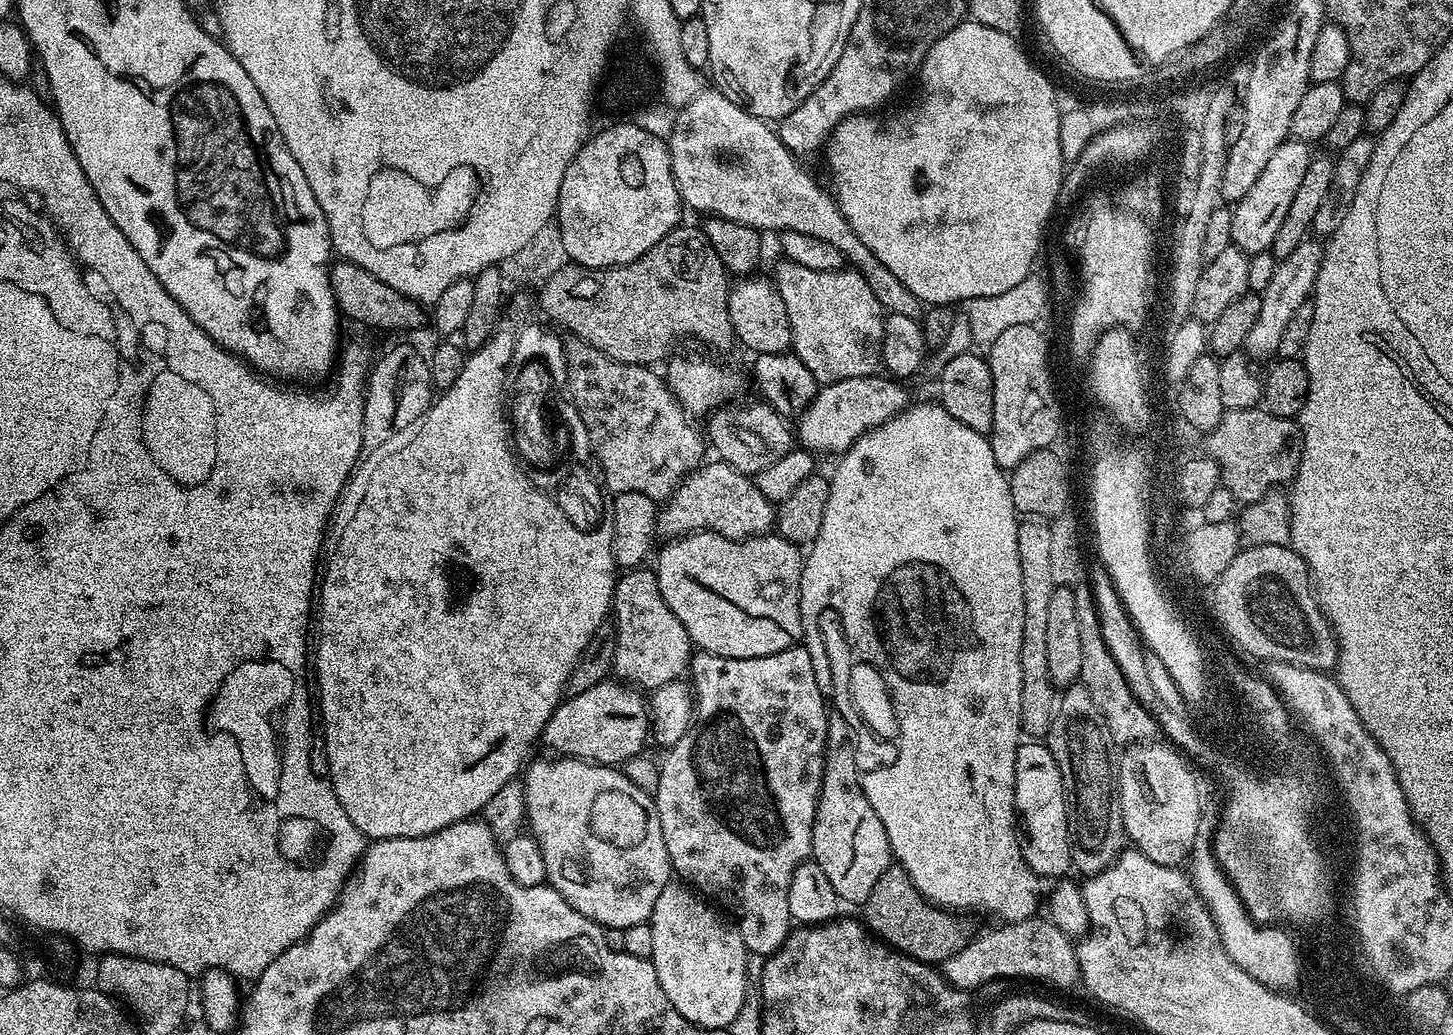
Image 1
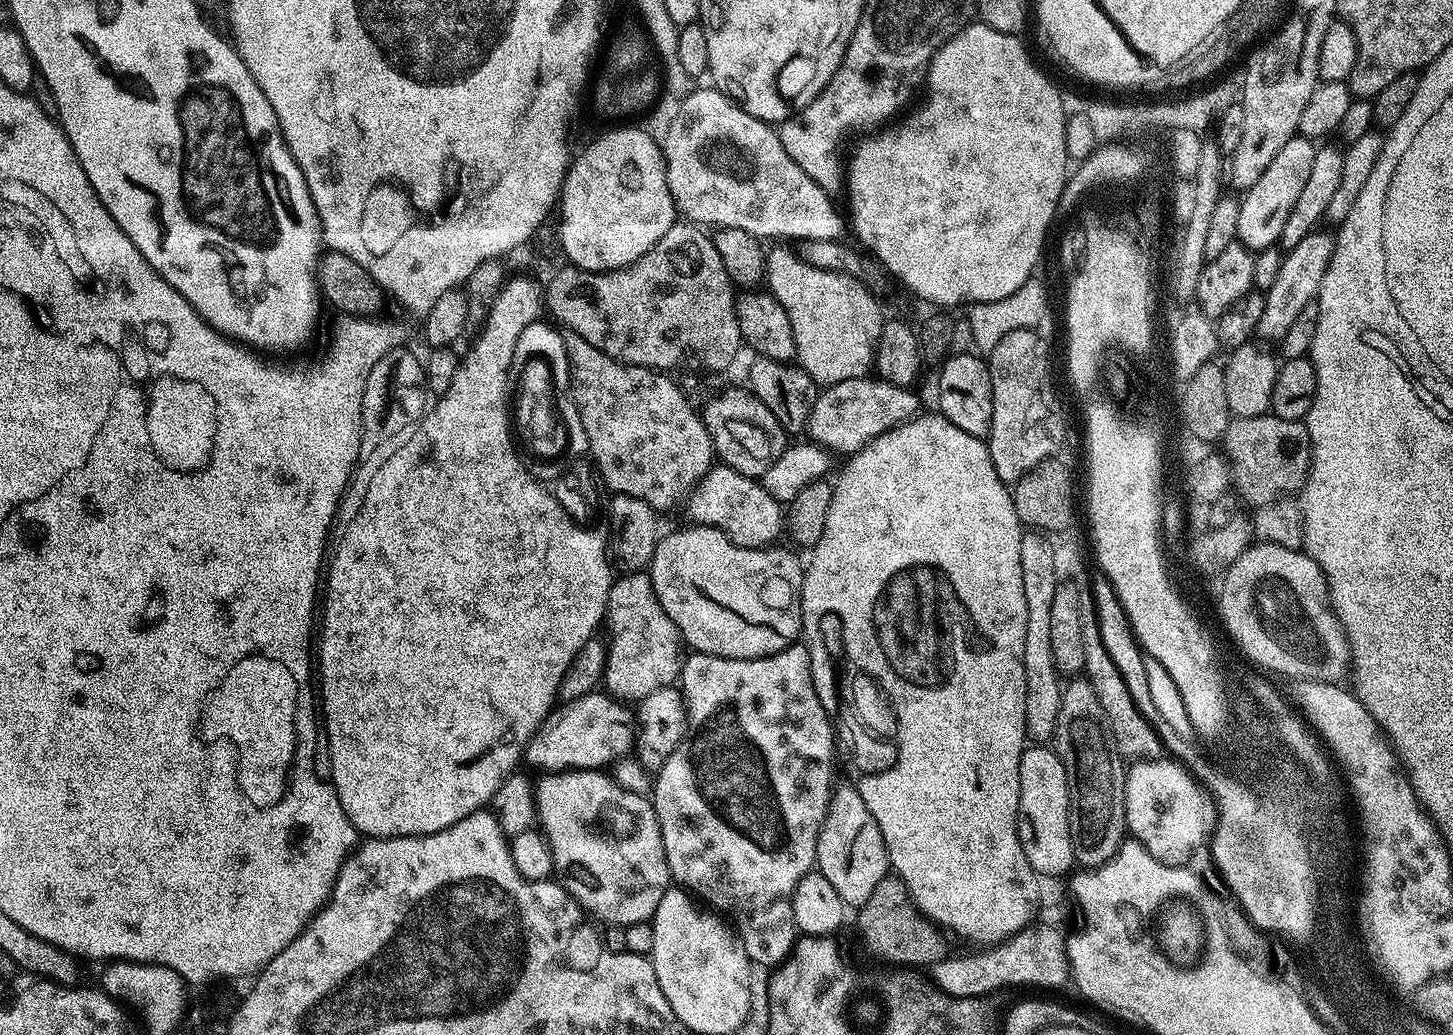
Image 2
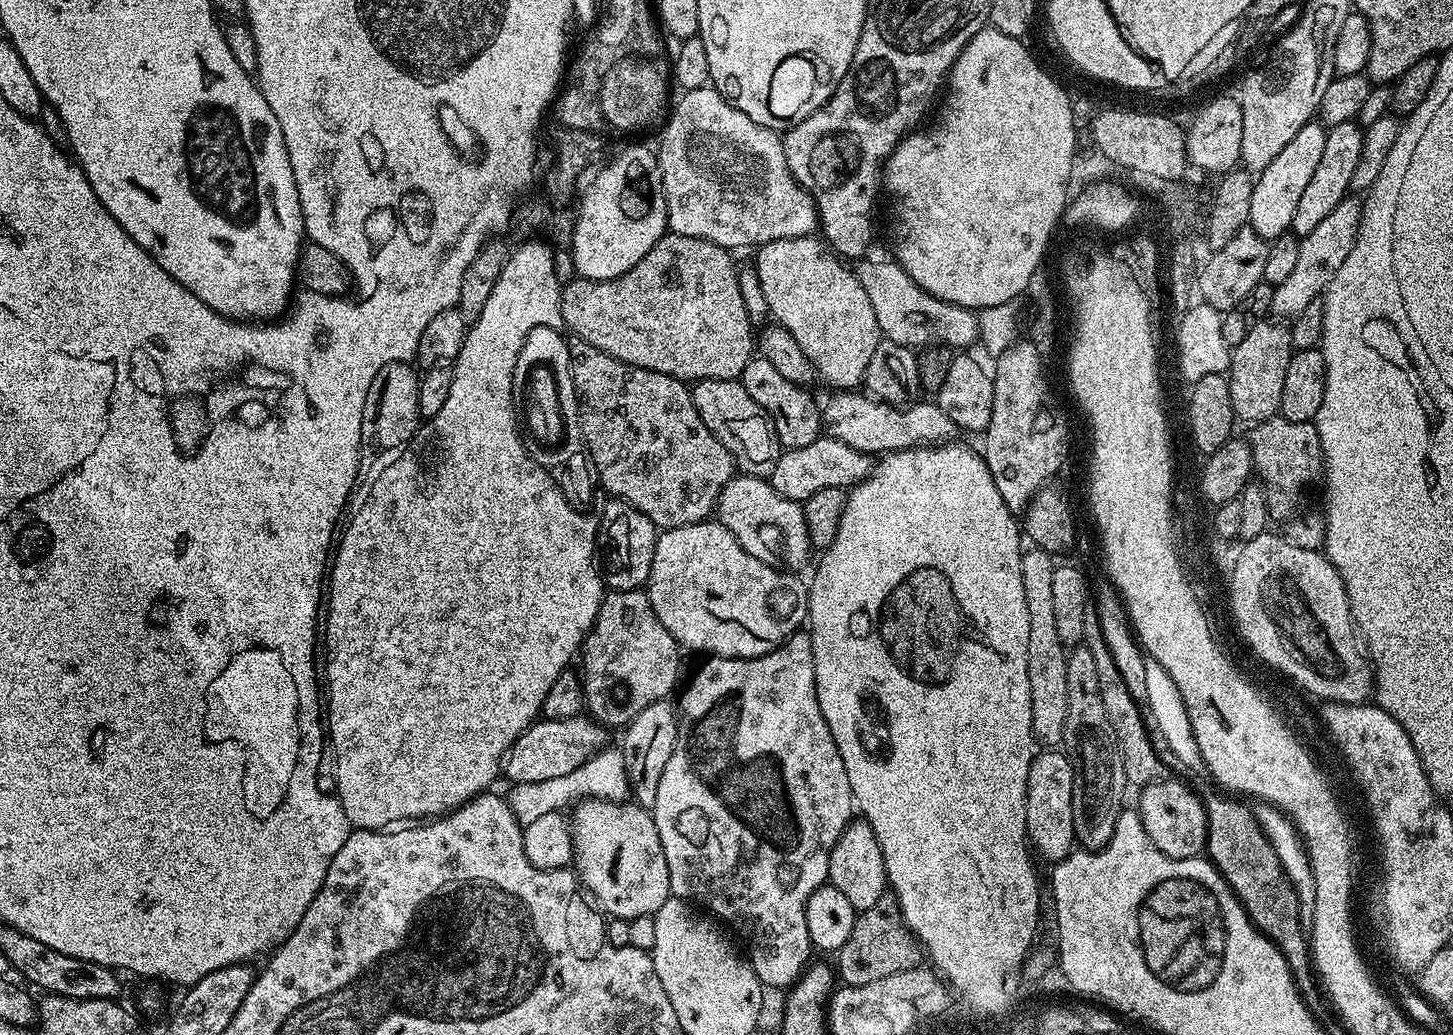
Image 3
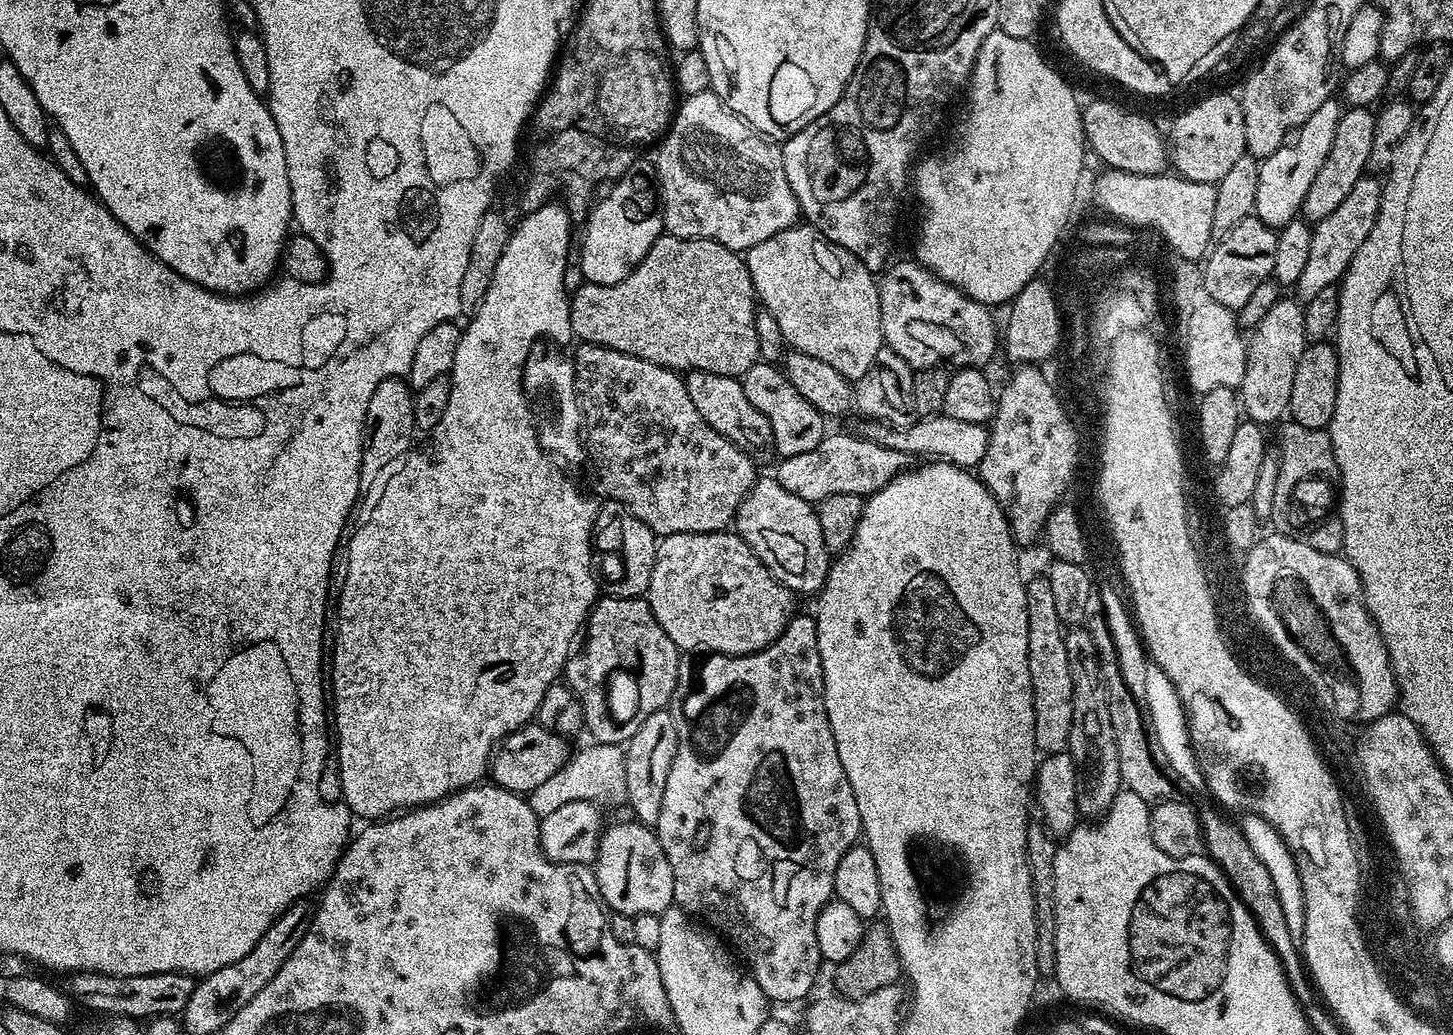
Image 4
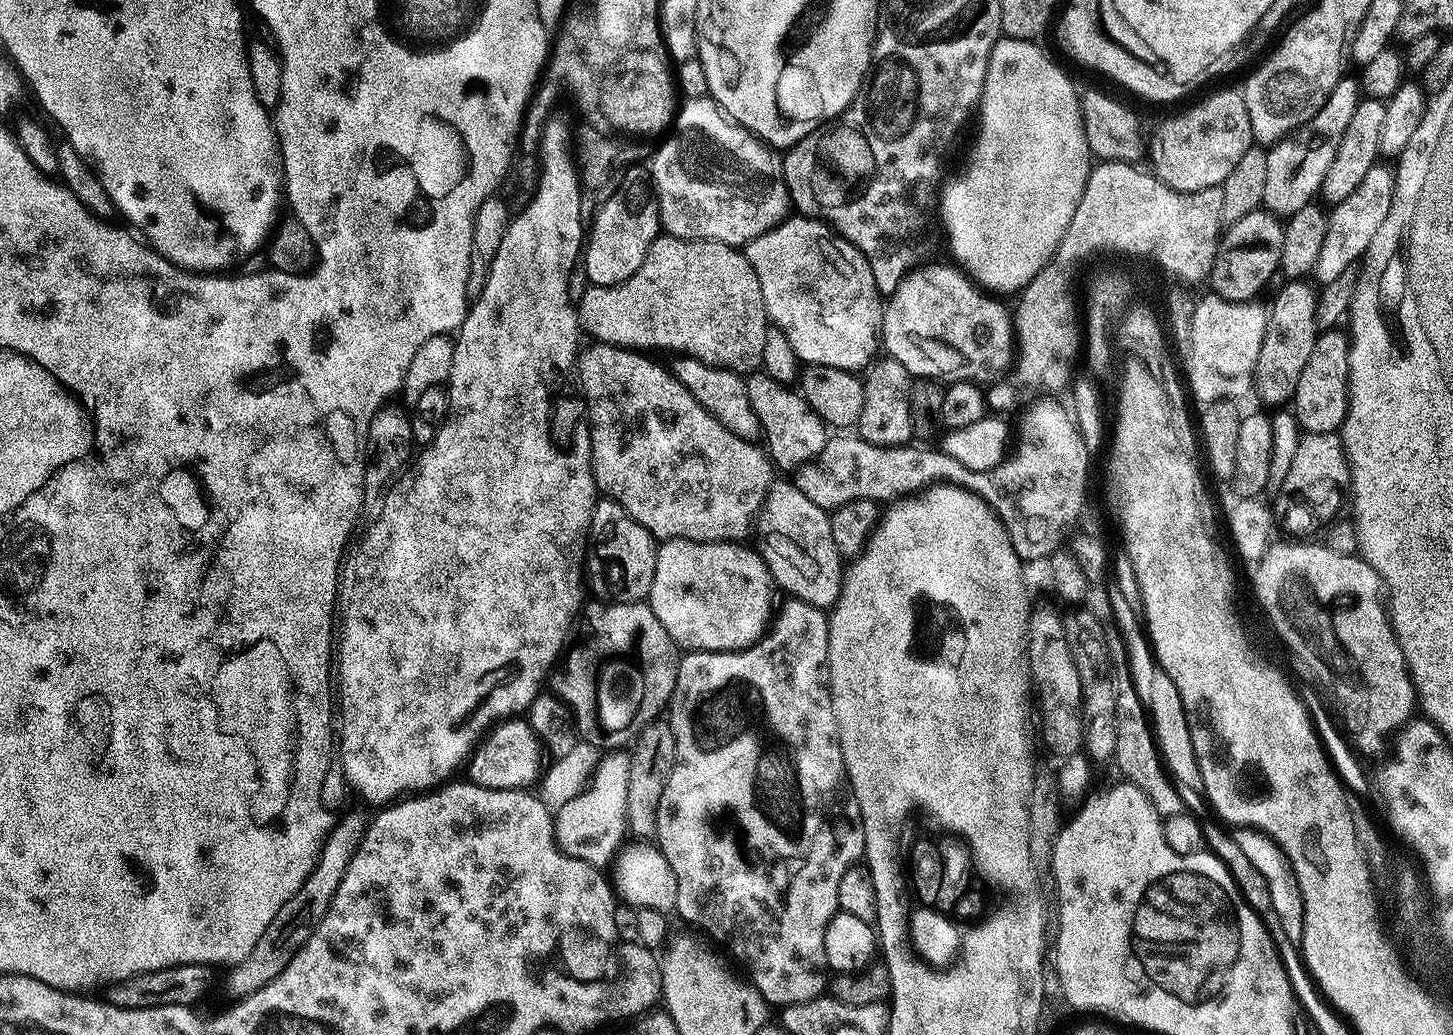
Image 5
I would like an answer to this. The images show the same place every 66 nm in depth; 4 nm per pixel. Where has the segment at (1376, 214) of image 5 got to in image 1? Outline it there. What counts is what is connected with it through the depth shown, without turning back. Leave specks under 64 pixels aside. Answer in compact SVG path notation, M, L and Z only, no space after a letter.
M1304 239L1301 244L1294 246L1294 250L1290 250L1288 256L1277 263L1274 275L1270 277L1270 286L1266 286L1266 290L1259 293L1261 310L1246 339L1247 347L1252 347L1253 357L1264 355L1275 357L1280 350L1282 334L1286 334L1286 322L1294 318L1298 306L1309 303L1324 257L1324 244L1312 239Z

